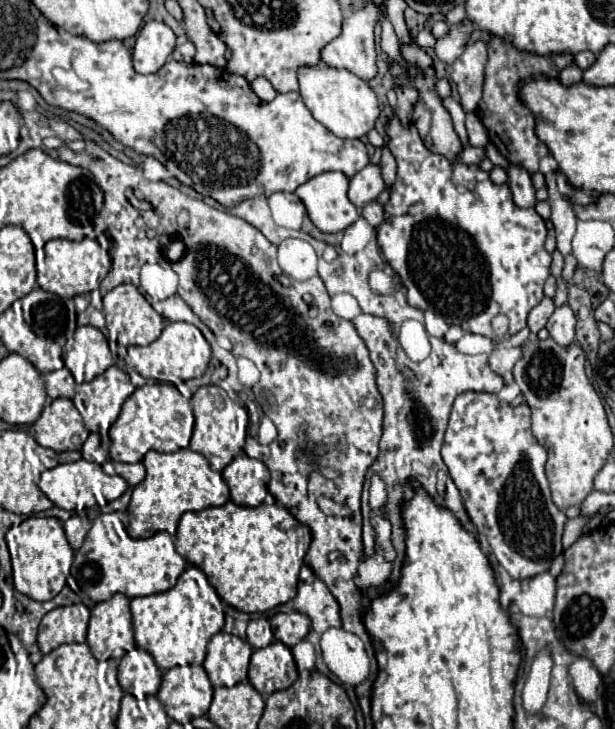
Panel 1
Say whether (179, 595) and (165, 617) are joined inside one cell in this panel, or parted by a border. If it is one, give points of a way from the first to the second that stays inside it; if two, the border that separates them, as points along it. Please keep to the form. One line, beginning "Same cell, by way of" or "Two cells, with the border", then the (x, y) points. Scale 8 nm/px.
Same cell, by way of (177, 608)

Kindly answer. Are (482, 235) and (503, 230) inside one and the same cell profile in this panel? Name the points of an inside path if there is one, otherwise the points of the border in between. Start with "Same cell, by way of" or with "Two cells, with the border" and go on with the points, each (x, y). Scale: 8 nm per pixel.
Same cell, by way of (493, 248)

